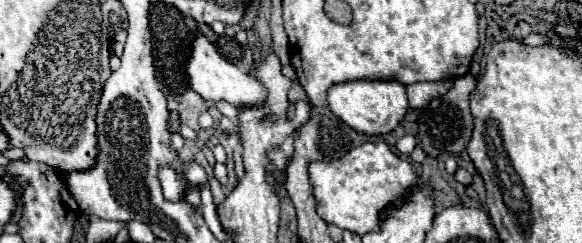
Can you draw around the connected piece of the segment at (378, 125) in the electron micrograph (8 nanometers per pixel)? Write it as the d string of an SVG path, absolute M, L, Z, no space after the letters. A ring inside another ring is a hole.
M355 80L335 84L327 94L327 104L331 112L345 122L349 128L369 134L369 136L385 136L393 132L407 112L407 94L405 86L399 82L383 82L383 80Z

